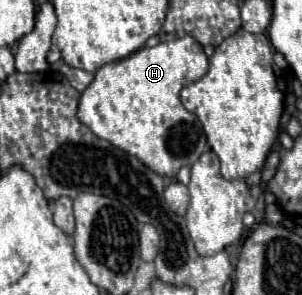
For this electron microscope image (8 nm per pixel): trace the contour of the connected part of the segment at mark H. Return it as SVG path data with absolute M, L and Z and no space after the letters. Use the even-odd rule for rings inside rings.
M193 36L159 42L153 48L143 46L123 60L103 64L95 72L93 82L81 92L77 116L87 128L91 128L91 132L97 138L103 138L115 144L115 148L137 156L147 168L159 172L161 176L175 176L181 166L191 166L207 148L205 132L199 124L199 118L189 110L185 110L185 106L179 100L181 88L205 76L207 68L209 60L203 52L203 46Z

